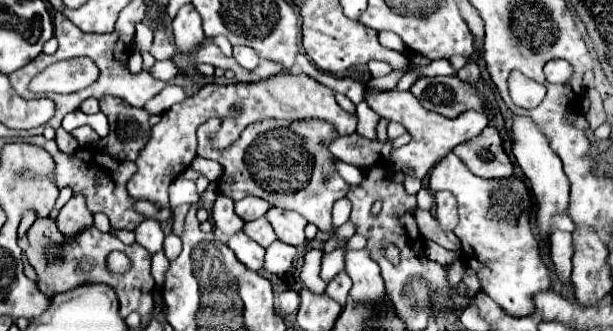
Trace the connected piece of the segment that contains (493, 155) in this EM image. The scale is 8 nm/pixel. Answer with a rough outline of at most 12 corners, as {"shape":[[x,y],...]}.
{"shape":[[494,127],[454,153],[482,179],[512,175]]}

